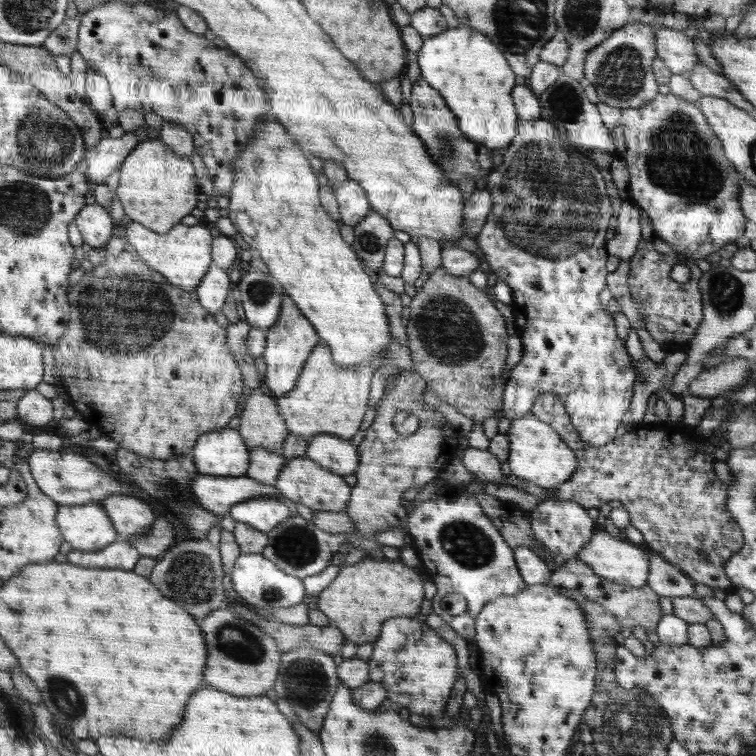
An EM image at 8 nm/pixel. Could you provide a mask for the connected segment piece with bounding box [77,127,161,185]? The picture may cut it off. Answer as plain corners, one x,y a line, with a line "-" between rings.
147,127
126,132
123,137
111,138
107,134
96,148
88,149
83,163
77,170
84,172
94,185
106,183
106,178
114,175
114,170
122,168
124,162
144,141
152,138
161,140
161,131
149,130

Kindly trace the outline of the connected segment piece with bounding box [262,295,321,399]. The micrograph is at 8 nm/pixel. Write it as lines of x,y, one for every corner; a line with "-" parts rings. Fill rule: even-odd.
288,295
282,300
280,317
267,330
268,344
262,358
266,361
265,385
273,398
286,397
295,388
302,368
306,365
314,346
321,342
313,323
302,314
301,309

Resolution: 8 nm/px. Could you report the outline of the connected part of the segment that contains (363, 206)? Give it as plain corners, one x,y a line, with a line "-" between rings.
348,180
338,188
332,186
332,190
338,198
338,208
344,225
355,227
372,210
366,190
360,188
357,182

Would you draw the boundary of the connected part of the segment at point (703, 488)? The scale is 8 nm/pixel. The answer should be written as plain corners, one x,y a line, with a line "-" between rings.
543,393
537,399
532,414
541,422
548,423
550,427
554,426
554,431
558,430
558,435
566,438
570,442
570,449
578,458
577,470
574,470
573,478
570,478
566,484
552,486
548,490
554,493
554,498
550,500
568,500
580,504
584,509
599,509
610,501
620,501
623,508
630,514
630,524
638,528
644,536
644,544
655,550
656,554
668,558
674,566
681,567
694,578
696,582
702,582
713,589
720,588
726,591
728,588
734,588
730,577
724,573
724,564
736,553
745,549
744,531
738,525
737,519
728,510
728,501
730,498
730,488
726,483
717,477
714,470
714,458
706,454
704,450
678,450
678,448
698,448
694,444
686,446
688,442
700,440
695,434
691,436
672,436
674,442
670,442
668,436
656,438
644,438
648,448
654,450
644,450
638,448
638,432
626,432
623,436
614,438
601,447
593,447
581,440
579,432
572,426
572,420
569,418
569,411
565,409
563,400
556,394

